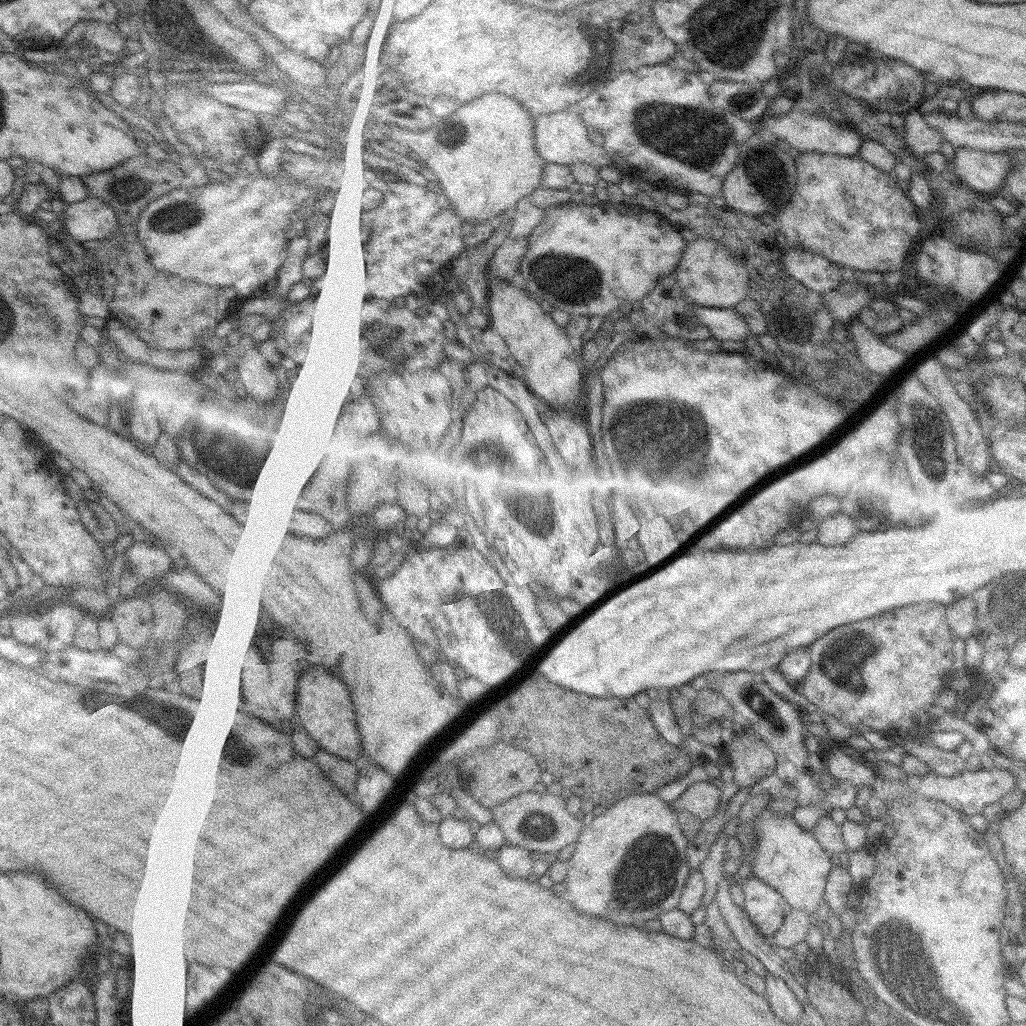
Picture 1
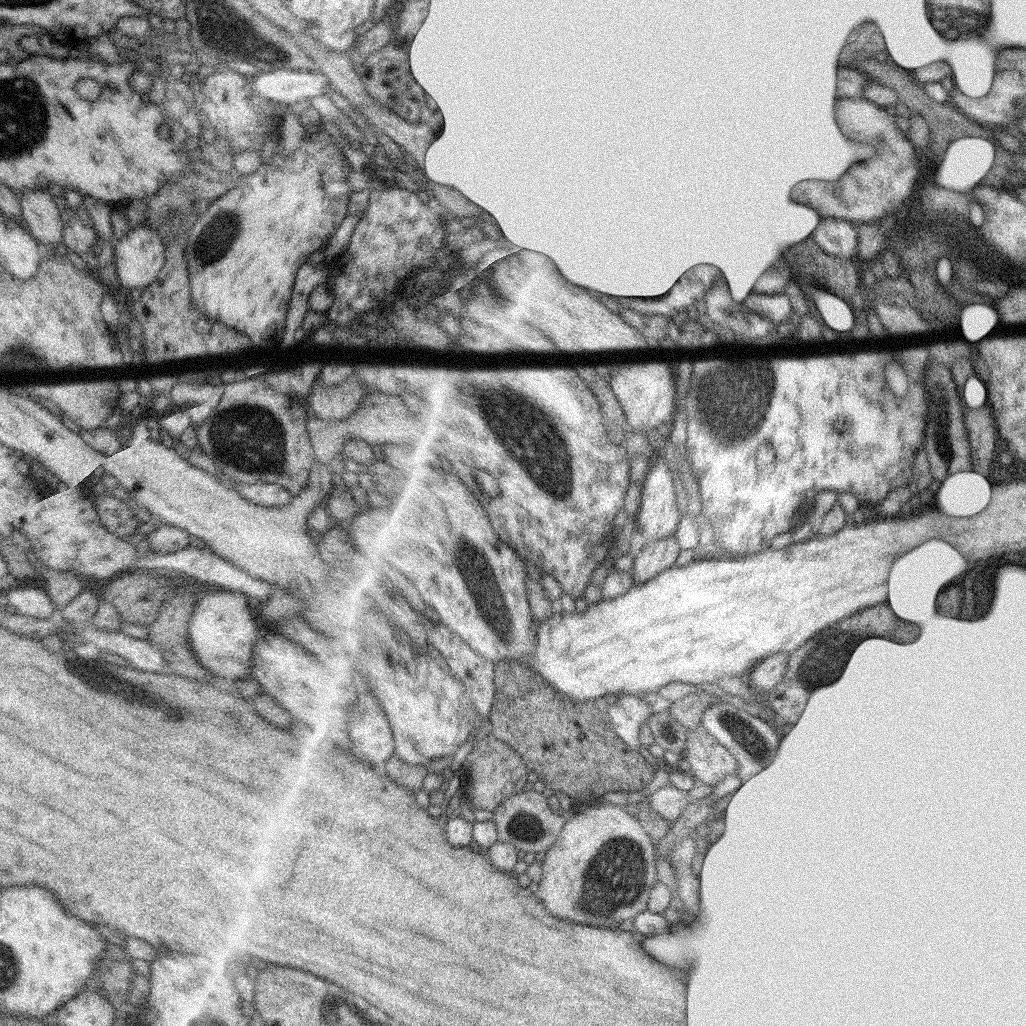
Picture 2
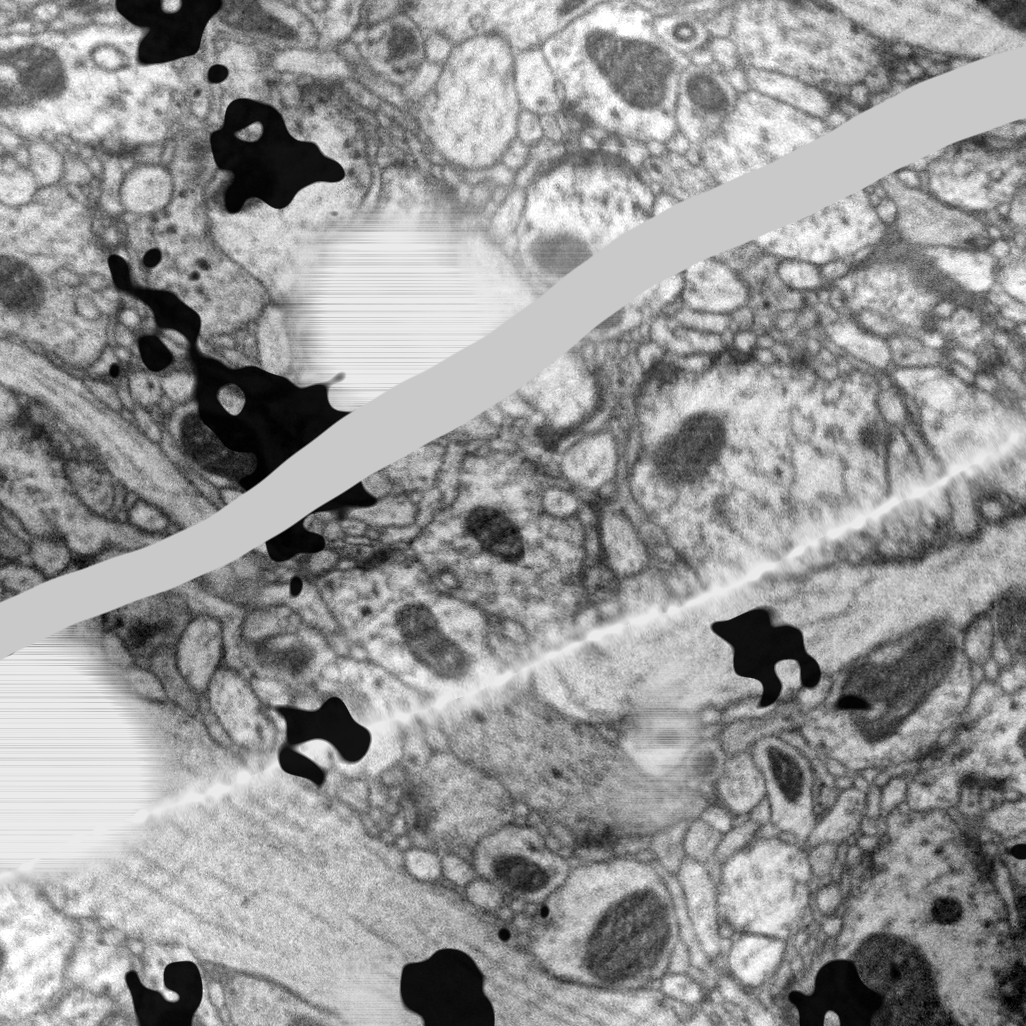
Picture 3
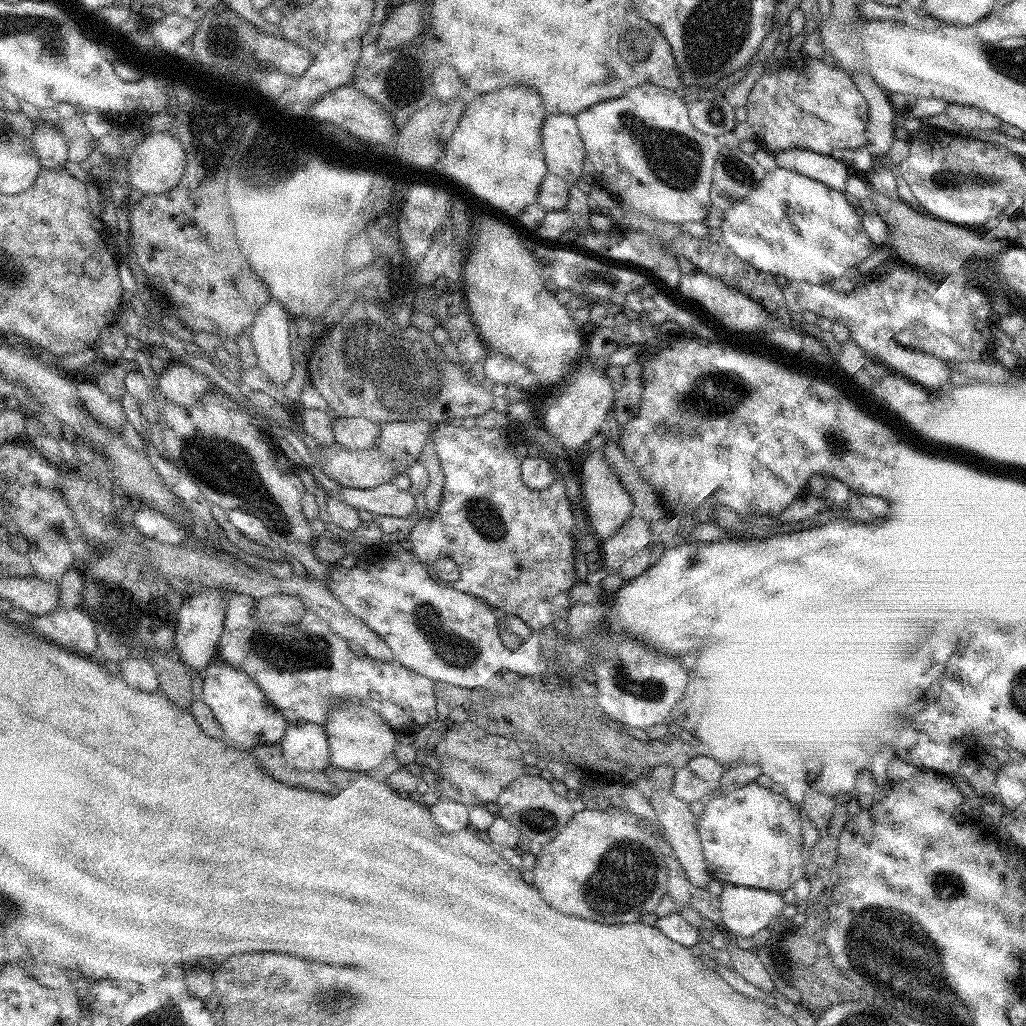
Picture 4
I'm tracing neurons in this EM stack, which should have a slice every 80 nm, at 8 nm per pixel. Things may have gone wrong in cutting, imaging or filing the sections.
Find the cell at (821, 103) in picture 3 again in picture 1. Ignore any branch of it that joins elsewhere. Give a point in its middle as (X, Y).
(806, 132)

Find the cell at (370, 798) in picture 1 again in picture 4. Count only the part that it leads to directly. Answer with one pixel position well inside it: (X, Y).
(303, 743)

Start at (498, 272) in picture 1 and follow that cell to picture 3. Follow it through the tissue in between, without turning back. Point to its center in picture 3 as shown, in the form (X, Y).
(506, 216)

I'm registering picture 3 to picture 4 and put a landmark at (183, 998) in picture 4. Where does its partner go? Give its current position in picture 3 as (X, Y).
(206, 999)

